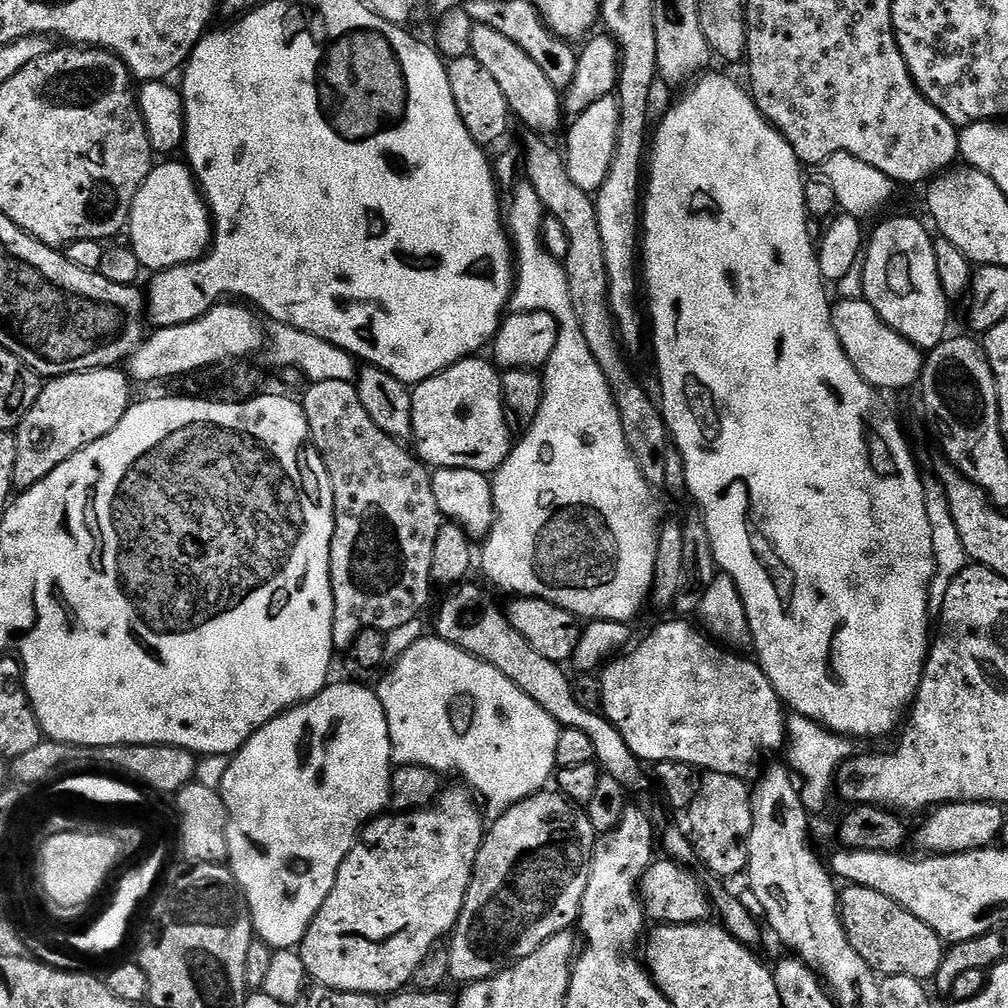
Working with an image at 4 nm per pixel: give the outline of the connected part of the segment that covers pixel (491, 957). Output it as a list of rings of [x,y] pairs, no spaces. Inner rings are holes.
[[[541,790],[535,796],[528,796],[522,802],[518,802],[514,806],[507,808],[506,811],[499,813],[493,820],[496,821],[493,824],[491,821],[490,827],[484,833],[484,841],[478,850],[478,858],[474,866],[470,890],[466,894],[464,909],[450,937],[452,949],[447,949],[446,952],[450,962],[450,970],[452,971],[451,979],[453,981],[461,980],[461,985],[464,986],[476,984],[479,980],[485,980],[491,976],[498,975],[508,965],[515,964],[516,961],[534,954],[538,950],[538,946],[542,946],[542,942],[554,938],[554,934],[569,931],[579,921],[580,903],[586,894],[586,886],[590,882],[592,855],[596,849],[596,841],[598,839],[594,826],[590,826],[590,818],[587,811],[583,807],[573,804],[572,801],[560,795],[559,791],[556,790]]]

